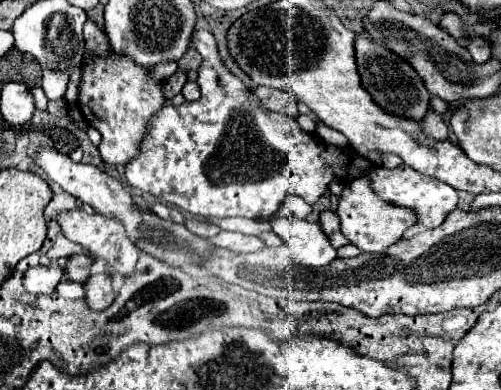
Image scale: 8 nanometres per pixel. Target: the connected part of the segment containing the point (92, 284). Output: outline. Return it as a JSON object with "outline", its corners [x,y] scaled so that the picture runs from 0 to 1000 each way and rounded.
{"outline":[[[184,705],[172,721],[172,772],[188,797],[216,787],[228,767],[232,767],[232,751],[224,736],[224,710]]]}

